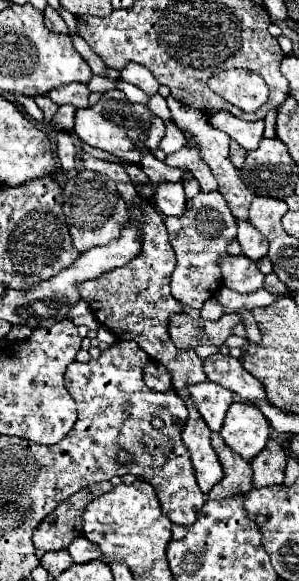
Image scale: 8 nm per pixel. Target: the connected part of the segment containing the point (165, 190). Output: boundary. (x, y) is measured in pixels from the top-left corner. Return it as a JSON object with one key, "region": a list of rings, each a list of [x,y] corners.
{"region":[[[161,181],[155,185],[155,205],[157,209],[163,213],[163,215],[183,215],[185,211],[185,203],[187,203],[187,197],[185,197],[185,189],[183,189],[183,183],[177,181],[177,183],[169,183],[169,181]]]}

